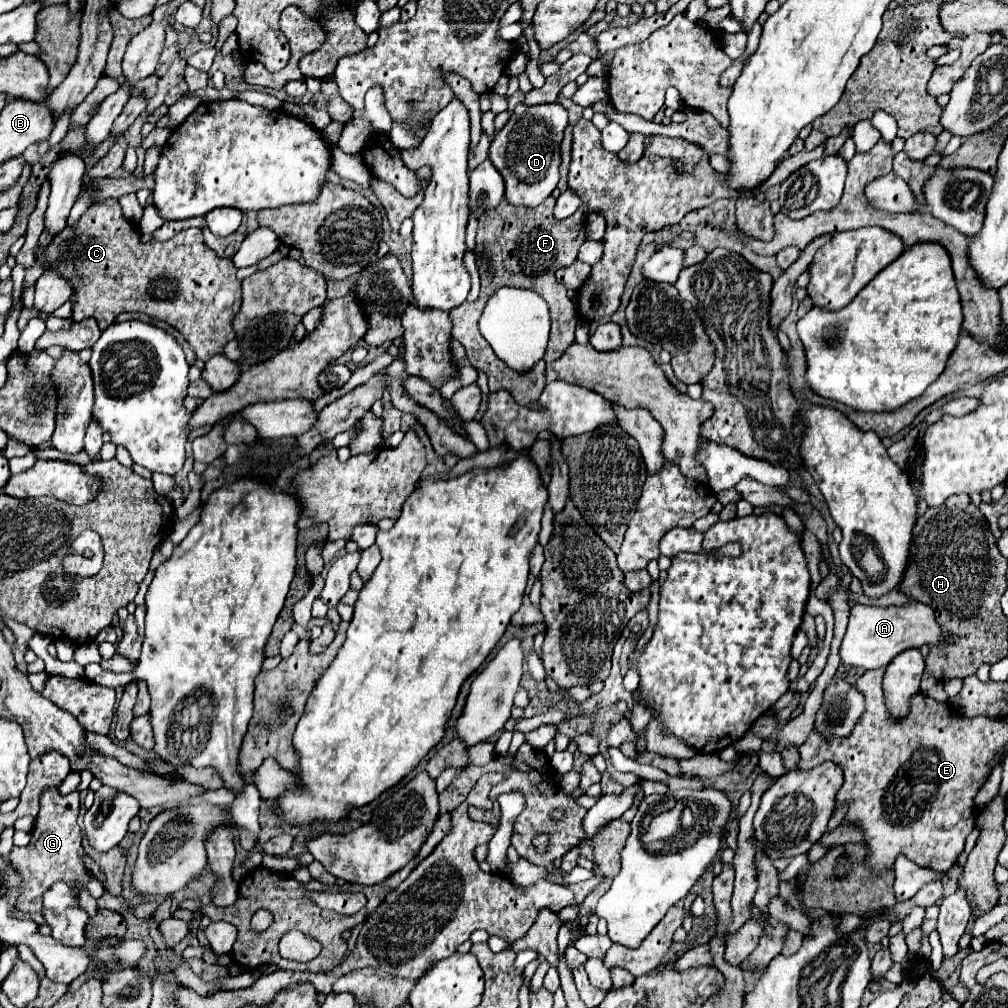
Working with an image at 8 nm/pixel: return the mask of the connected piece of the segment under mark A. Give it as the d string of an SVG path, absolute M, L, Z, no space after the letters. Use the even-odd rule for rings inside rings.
M908 604L908 606L852 606L850 608L850 622L846 636L842 640L840 658L848 666L862 666L870 668L886 668L894 656L908 648L922 648L922 646L940 646L946 642L944 630L938 626L934 618L934 610L926 604Z

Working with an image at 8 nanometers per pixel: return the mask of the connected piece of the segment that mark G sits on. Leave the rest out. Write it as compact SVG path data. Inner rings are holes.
M58 788L44 790L40 798L40 812L36 816L36 824L32 828L32 842L26 848L12 848L8 862L20 874L20 894L16 898L16 908L22 912L40 912L42 910L42 894L58 880L70 884L70 888L78 894L76 882L82 886L92 878L82 862L82 834L78 828L78 810L80 810L80 794L72 792L68 796L60 796Z

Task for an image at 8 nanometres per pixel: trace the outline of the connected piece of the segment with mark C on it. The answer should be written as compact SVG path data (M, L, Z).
M110 198L92 204L74 228L64 228L46 248L46 252L36 252L36 256L44 256L46 268L56 270L72 282L74 322L80 322L84 318L96 318L98 326L106 330L122 312L144 312L174 326L190 342L192 350L202 362L206 362L214 354L224 354L224 344L236 338L232 320L238 314L242 300L240 280L236 278L238 268L232 264L232 260L218 258L204 244L200 228L182 230L174 238L163 242L152 239L148 244L142 244L140 230L124 218L118 200Z

